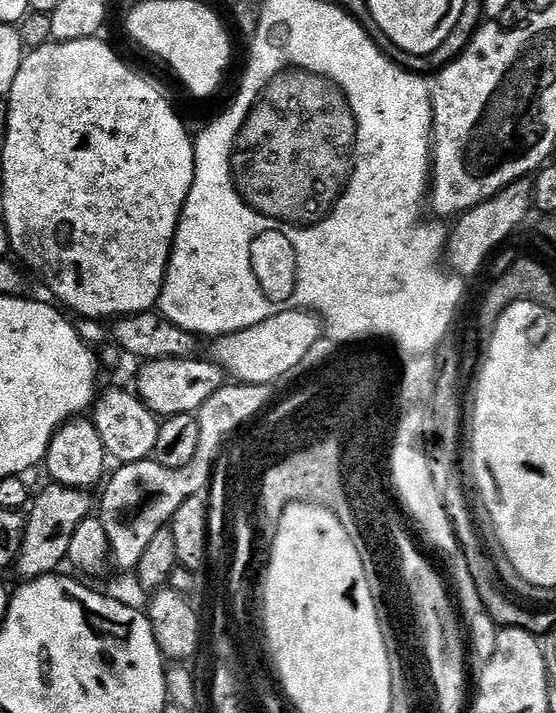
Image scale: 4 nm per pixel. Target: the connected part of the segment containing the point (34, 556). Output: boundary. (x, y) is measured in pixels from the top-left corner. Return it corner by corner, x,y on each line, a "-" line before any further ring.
55,482
49,483
49,488
44,488
40,493
35,493
30,507
26,512
24,522
24,537
22,538
22,550
18,554
14,565
14,572
20,575
24,580
36,580
39,576
50,576
57,571
56,568
61,563
67,561
68,551
70,550
70,541
74,538
74,530
82,524
87,516
93,515
94,500
91,500
87,491
78,488
65,488
63,484

